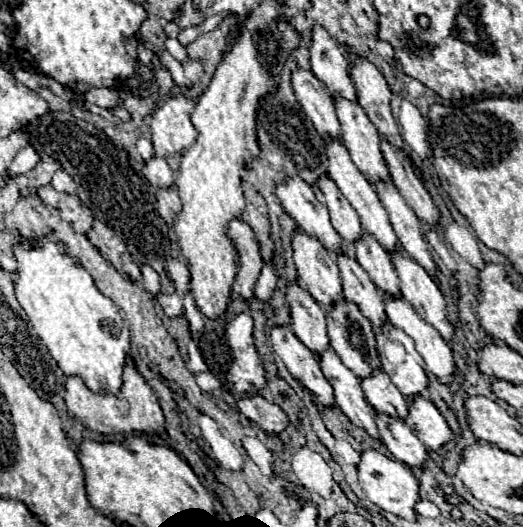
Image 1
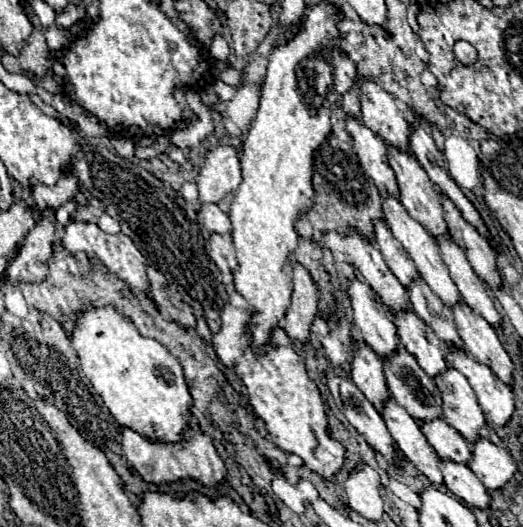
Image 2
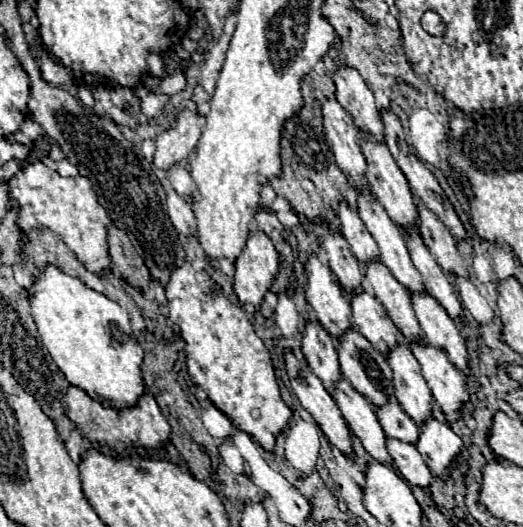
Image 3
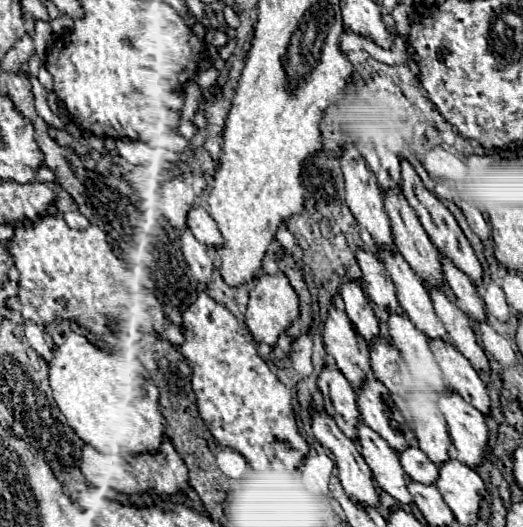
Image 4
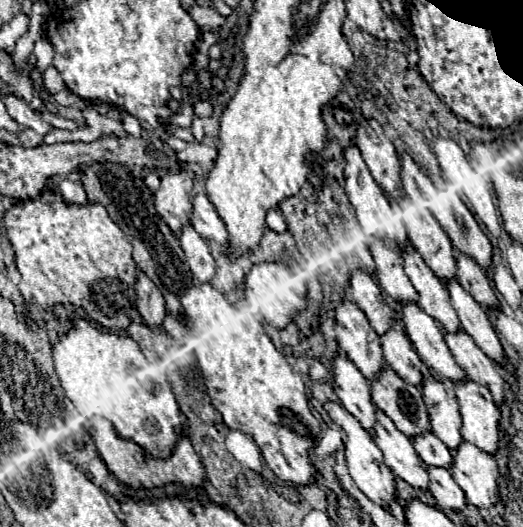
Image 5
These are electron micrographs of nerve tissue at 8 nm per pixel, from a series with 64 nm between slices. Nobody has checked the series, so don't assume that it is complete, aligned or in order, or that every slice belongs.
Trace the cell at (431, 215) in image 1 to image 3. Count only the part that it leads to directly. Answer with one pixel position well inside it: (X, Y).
(440, 241)

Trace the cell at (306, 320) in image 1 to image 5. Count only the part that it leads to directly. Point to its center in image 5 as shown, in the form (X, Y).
(354, 390)

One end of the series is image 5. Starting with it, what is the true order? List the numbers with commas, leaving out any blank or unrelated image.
5, 4, 3, 2, 1

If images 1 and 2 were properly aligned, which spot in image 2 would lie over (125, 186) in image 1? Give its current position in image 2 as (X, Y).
(174, 227)

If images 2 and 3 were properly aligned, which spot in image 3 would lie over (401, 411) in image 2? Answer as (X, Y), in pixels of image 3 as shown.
(345, 379)

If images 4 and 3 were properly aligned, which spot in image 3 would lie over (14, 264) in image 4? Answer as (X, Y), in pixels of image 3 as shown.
(4, 210)

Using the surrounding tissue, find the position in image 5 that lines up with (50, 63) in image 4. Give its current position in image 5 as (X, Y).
(46, 35)

